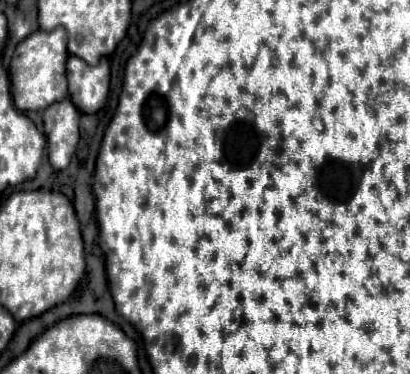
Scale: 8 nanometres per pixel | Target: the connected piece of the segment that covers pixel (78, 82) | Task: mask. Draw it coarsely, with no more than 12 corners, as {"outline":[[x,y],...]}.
{"outline":[[70,55],[68,93],[82,113],[96,113],[108,97],[110,65]]}

